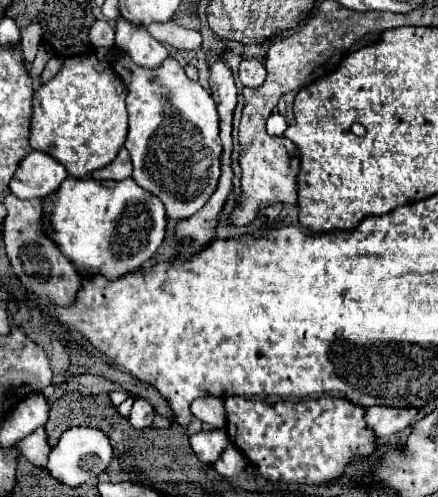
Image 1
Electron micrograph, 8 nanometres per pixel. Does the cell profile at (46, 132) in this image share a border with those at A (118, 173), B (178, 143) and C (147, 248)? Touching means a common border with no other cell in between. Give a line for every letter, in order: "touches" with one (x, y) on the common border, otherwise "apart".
A: touches (107, 163)
B: touches (125, 100)
C: touches (79, 177)

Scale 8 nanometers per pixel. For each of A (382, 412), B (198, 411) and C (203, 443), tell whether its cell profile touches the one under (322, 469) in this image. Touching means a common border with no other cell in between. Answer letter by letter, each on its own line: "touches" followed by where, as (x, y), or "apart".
A: touches (368, 426)
B: touches (225, 413)
C: touches (228, 435)

